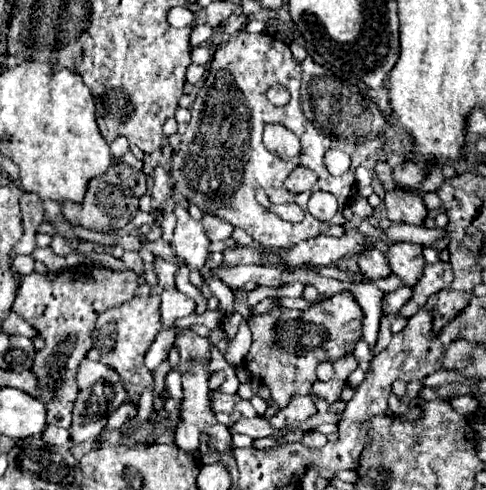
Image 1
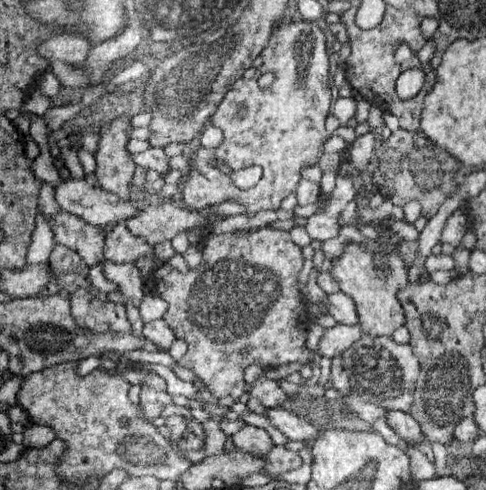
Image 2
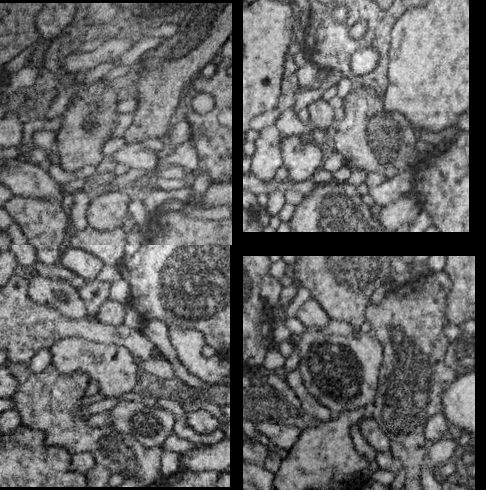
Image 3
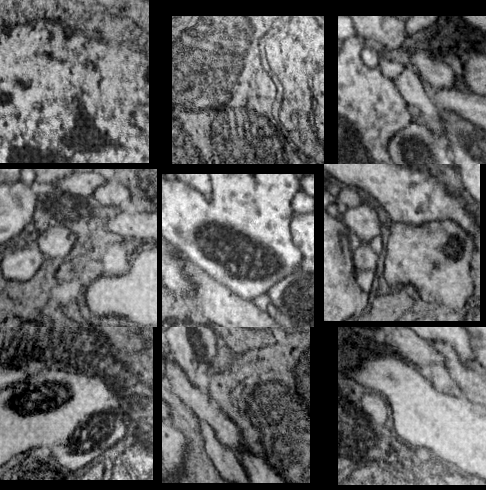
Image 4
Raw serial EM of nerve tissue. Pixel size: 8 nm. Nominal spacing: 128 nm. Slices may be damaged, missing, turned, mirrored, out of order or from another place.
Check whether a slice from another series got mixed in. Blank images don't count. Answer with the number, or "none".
4

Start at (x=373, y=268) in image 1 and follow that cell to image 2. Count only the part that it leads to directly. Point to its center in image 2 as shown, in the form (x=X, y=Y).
(x=163, y=221)

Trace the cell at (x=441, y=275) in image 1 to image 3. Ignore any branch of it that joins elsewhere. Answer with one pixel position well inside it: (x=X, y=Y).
(x=42, y=222)

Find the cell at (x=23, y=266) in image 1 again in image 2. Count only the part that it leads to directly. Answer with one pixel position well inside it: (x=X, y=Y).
(x=478, y=263)

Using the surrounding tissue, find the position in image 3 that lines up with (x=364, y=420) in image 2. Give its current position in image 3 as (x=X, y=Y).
(x=327, y=423)

